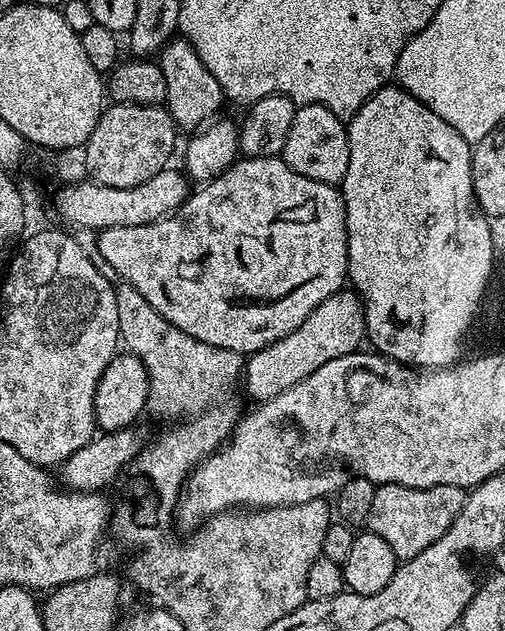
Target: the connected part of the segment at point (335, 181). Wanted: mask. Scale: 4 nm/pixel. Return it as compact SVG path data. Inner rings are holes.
M321 104L299 105L294 114L294 122L290 126L290 134L286 134L282 159L298 174L314 178L314 182L333 186L343 185L346 166L352 164L345 121L338 119Z

